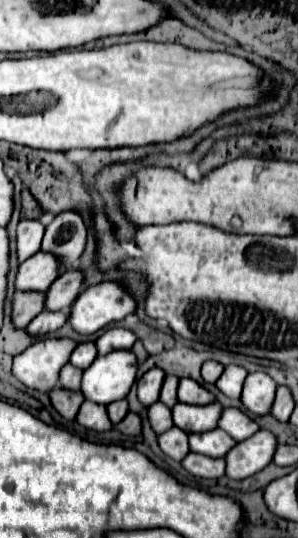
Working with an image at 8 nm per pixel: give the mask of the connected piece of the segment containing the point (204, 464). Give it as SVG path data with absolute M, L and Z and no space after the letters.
M190 452L184 460L182 466L200 478L220 478L226 472L226 460L224 458L210 458L204 454L194 454Z

